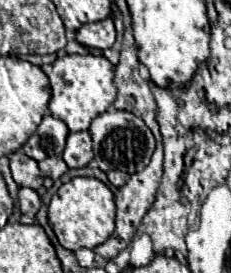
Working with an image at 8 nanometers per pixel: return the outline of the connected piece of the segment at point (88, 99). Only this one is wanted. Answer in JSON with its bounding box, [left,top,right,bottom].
[51,54,117,132]

